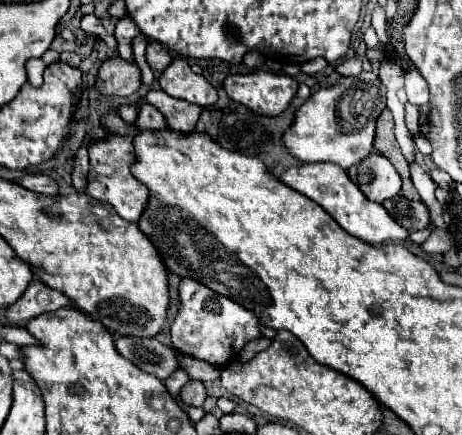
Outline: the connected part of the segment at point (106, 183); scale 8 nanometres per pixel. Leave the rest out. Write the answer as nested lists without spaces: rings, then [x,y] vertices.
[[[128,104],[128,106],[122,106],[118,108],[118,114],[124,122],[128,122],[130,130],[126,136],[116,136],[116,134],[110,134],[106,136],[104,140],[96,140],[88,146],[88,156],[90,156],[90,172],[88,172],[88,180],[86,180],[86,188],[84,192],[100,202],[106,202],[110,204],[124,220],[128,222],[136,222],[140,218],[140,212],[144,210],[144,204],[148,200],[148,188],[144,184],[140,184],[132,172],[130,172],[130,166],[136,162],[136,156],[134,156],[134,148],[132,148],[132,138],[136,136],[138,132],[138,126],[136,126],[136,118],[138,118],[138,106],[134,104]]]

